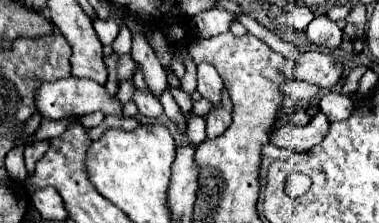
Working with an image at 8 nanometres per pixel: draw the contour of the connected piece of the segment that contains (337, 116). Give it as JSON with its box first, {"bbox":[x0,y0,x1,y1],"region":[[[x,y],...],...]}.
{"bbox":[319,92,353,123],"region":[[[336,92],[327,93],[319,103],[319,110],[328,117],[330,123],[346,120],[353,109],[352,100]]]}

